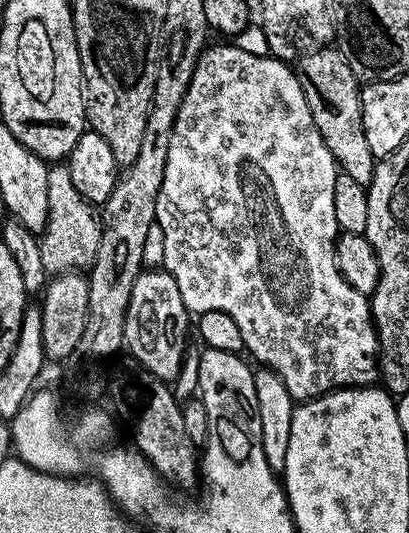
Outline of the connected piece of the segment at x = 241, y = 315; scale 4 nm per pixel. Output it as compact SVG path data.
M235 45L206 46L195 65L191 83L179 105L171 129L163 183L159 185L159 197L155 201L155 226L163 229L164 270L175 277L175 285L179 285L179 294L183 296L185 308L190 313L227 313L227 317L232 317L235 325L239 325L239 333L243 333L245 351L253 354L261 362L262 368L274 371L280 377L293 400L304 401L317 399L328 391L340 391L343 387L368 387L376 384L379 379L379 348L370 300L341 276L337 264L339 228L335 221L335 177L339 168L311 117L298 72L294 68L292 71L289 66L288 62L269 55L255 57L255 53L247 53Z

